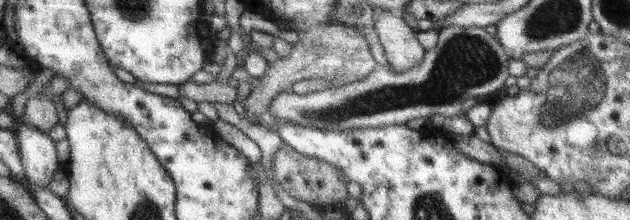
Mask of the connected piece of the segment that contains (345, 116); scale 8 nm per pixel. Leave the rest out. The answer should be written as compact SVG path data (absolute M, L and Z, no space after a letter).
M443 27L437 32L437 42L432 49L425 50L420 64L406 71L392 69L390 64L376 66L366 77L338 87L317 90L305 95L281 92L272 99L268 112L274 118L282 118L300 126L323 130L351 130L364 127L386 127L386 125L418 125L428 115L438 114L452 117L462 110L462 102L467 98L480 100L498 91L508 77L506 66L510 59L498 40L480 27Z

